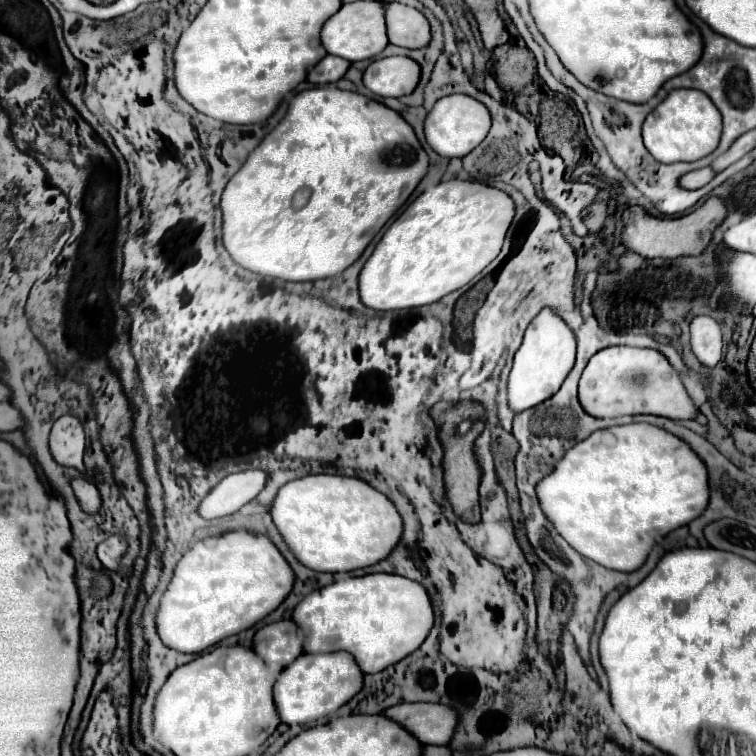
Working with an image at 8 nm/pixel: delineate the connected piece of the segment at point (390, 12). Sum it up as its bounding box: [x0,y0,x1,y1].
[386,2,432,50]

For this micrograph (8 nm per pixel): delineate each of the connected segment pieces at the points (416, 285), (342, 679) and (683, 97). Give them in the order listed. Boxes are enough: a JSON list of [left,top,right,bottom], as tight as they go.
[[360,180,514,310],[274,654,364,724],[642,90,722,164]]

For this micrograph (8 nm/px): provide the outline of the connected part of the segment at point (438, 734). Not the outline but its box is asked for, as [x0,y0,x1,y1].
[384,702,458,744]

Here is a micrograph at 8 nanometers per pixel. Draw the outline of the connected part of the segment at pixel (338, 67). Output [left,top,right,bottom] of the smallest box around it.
[308,56,350,86]

